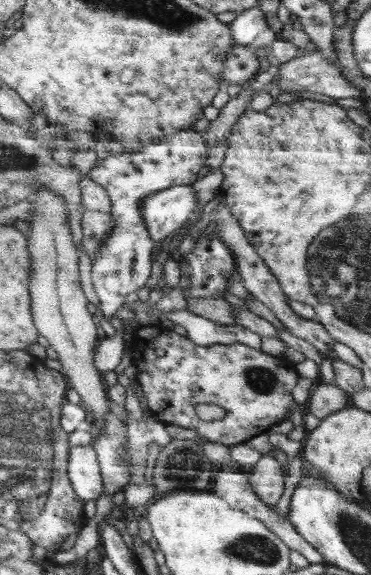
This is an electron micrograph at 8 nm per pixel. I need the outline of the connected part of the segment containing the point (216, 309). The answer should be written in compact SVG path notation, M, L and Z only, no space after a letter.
M185 298L186 310L222 325L234 325L235 310L231 303L223 298Z

